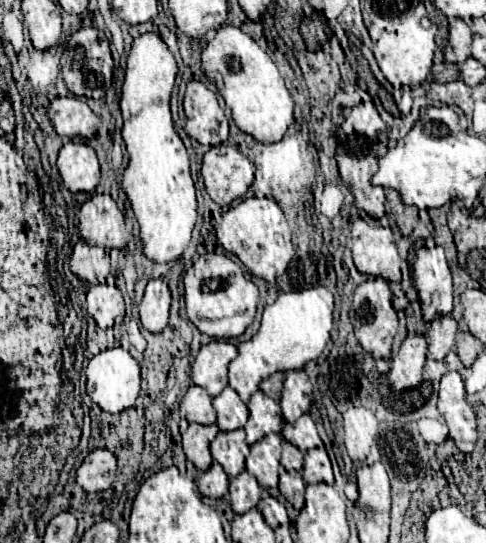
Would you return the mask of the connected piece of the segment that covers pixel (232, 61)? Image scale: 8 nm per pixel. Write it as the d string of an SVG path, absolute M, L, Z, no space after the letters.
M222 26L202 50L202 68L218 86L218 92L232 110L232 118L242 132L252 134L262 144L282 140L288 126L294 122L294 102L276 64L246 32L236 26Z

